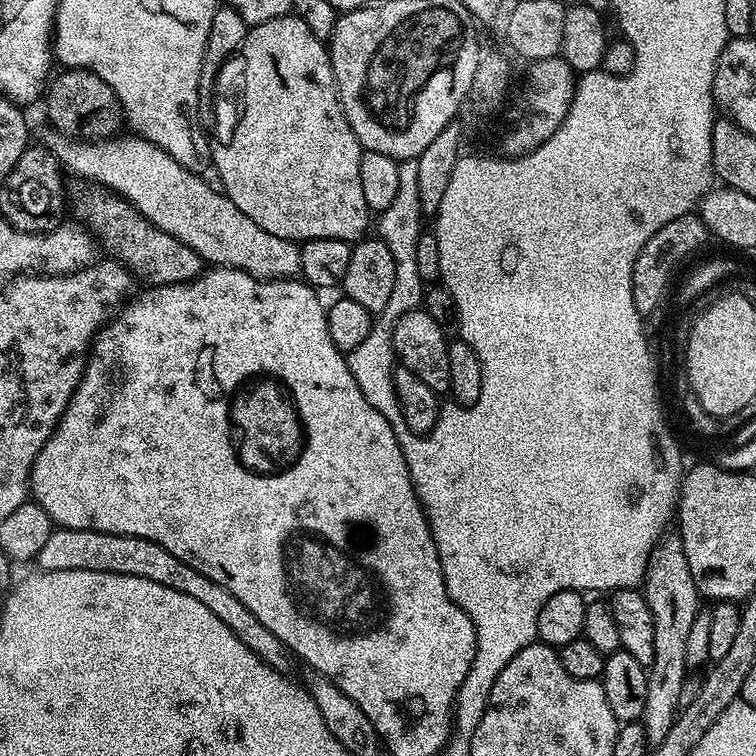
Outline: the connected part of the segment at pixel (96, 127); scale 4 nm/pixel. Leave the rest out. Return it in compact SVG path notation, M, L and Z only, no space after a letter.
M64 68L58 72L51 77L46 88L51 127L69 138L106 140L115 137L125 118L114 90L110 90L110 86L106 86L106 82L89 68Z

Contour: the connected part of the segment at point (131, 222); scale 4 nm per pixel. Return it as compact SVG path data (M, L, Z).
M103 186L95 190L97 192L80 192L73 200L71 197L71 211L72 208L76 211L75 219L91 232L93 241L103 251L105 248L111 259L123 264L137 281L145 280L143 283L148 286L187 284L205 271L206 261L193 248L154 226L123 196Z

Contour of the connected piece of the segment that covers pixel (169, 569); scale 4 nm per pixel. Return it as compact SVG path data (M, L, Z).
M57 527L50 534L42 550L39 550L34 564L42 572L94 570L106 574L150 578L150 582L158 582L158 586L170 586L170 590L178 590L178 594L190 594L190 598L195 598L213 614L218 614L218 618L222 618L222 622L230 626L232 633L266 666L285 674L291 673L294 660L290 655L290 649L277 636L270 634L270 630L266 630L266 626L262 626L262 622L258 622L258 618L254 618L254 614L250 614L250 610L246 610L246 606L242 606L242 602L238 602L238 598L234 598L234 594L230 594L226 586L218 586L218 582L206 578L206 574L198 574L194 566L186 566L182 558L174 558L170 550L162 550L158 542L126 534Z

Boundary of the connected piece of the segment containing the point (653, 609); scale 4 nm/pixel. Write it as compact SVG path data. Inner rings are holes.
M665 534L660 537L652 557L648 559L642 591L650 606L650 614L654 614L654 662L646 668L648 681L642 723L644 737L649 745L655 746L664 741L666 734L670 734L670 726L681 711L678 697L690 675L686 664L686 638L695 616L702 609L702 597L696 588L694 574L690 574L679 535Z

